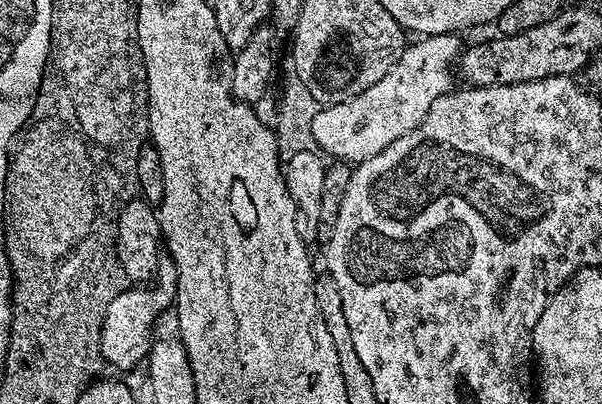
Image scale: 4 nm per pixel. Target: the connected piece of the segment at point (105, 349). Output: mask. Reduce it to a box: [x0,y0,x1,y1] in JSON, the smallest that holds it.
[98,261,175,371]

